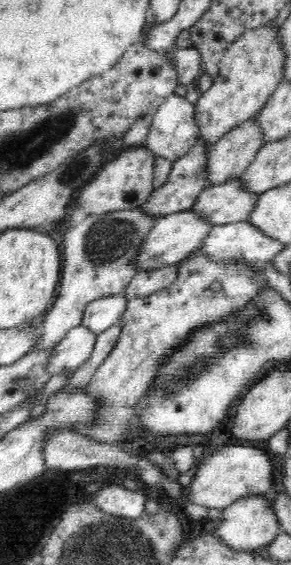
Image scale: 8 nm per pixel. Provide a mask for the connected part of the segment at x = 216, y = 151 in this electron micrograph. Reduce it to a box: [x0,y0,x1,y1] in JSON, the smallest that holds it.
[207,117,264,186]

